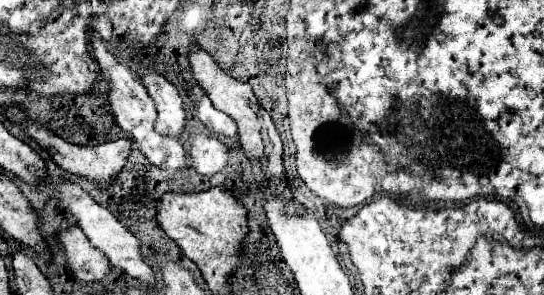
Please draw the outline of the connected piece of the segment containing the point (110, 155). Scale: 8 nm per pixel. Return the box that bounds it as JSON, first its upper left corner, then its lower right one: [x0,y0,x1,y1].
[24,122,130,188]

